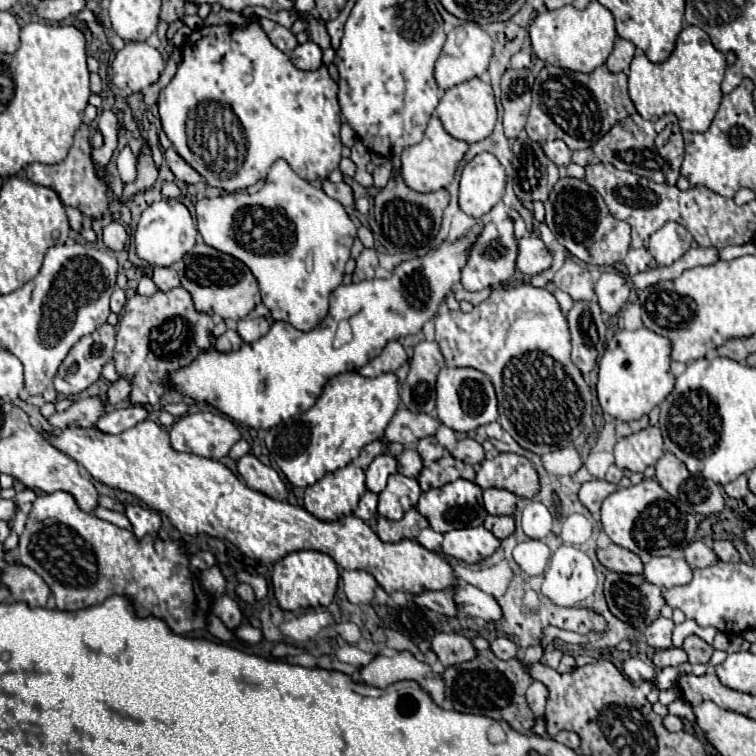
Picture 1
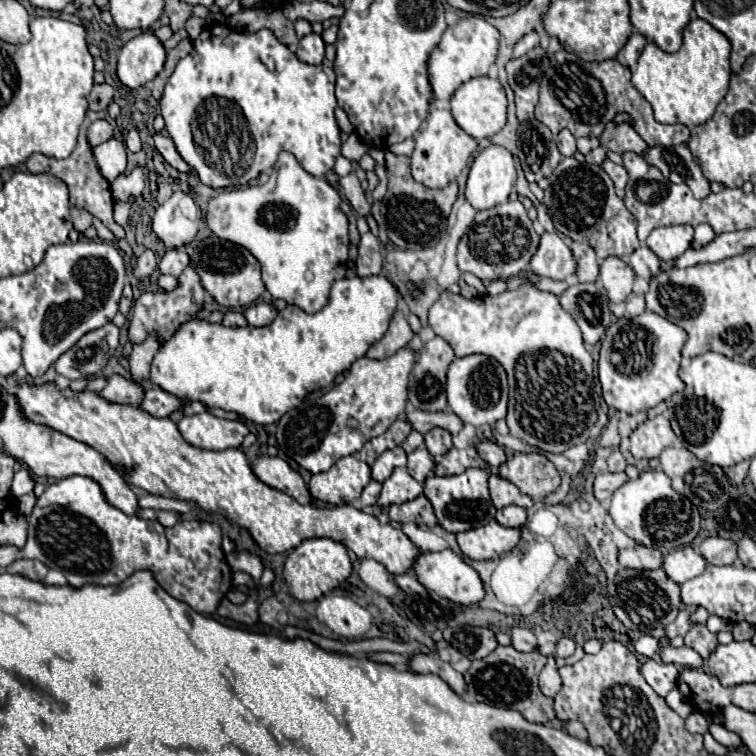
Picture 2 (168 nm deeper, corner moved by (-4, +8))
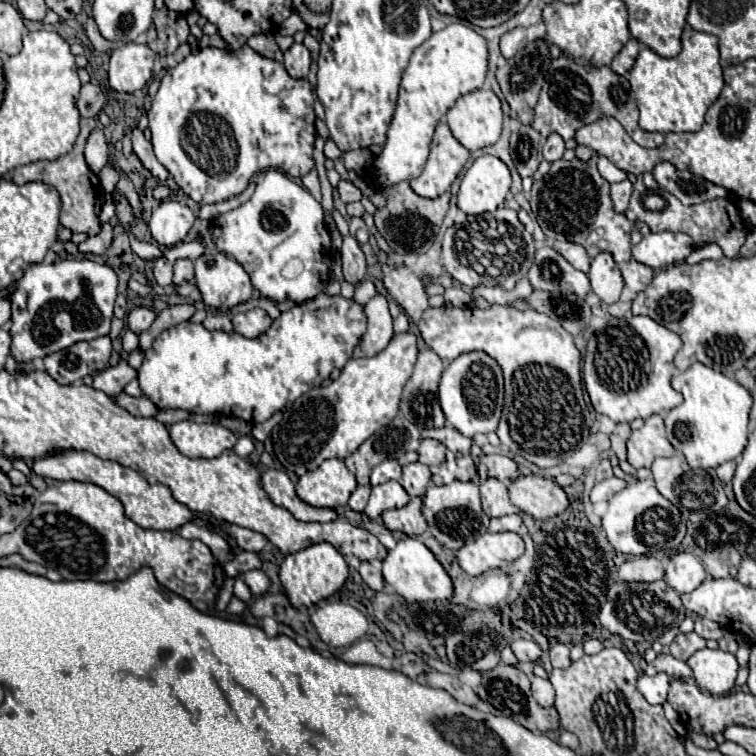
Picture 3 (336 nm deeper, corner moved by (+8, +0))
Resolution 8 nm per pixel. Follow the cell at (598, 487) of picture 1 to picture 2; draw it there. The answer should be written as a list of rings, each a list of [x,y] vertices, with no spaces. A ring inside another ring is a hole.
[[[604,472],[604,474],[596,476],[596,482],[594,482],[594,496],[596,496],[596,500],[600,500],[600,502],[608,500],[628,480],[630,478],[624,472],[620,472],[620,474]]]

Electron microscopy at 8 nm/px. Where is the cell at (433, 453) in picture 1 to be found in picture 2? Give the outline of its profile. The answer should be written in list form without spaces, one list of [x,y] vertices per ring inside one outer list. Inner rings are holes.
[[[436,428],[436,430],[430,430],[426,436],[424,436],[424,442],[426,442],[426,448],[432,456],[440,456],[440,454],[446,454],[450,448],[452,448],[452,436],[448,430],[444,428]]]

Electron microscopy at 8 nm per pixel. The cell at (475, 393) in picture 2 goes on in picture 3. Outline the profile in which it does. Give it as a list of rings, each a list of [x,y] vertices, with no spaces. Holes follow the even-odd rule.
[[[468,352],[458,356],[448,364],[440,378],[440,406],[450,422],[458,432],[464,436],[474,436],[478,432],[494,432],[500,420],[504,402],[504,388],[502,388],[502,370],[484,352]]]

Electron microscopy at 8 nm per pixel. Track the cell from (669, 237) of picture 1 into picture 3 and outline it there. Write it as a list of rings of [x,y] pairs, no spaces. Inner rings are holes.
[[[652,232],[648,236],[644,236],[634,248],[632,248],[632,256],[658,270],[670,264],[678,264],[684,262],[684,258],[694,250],[692,238],[688,234],[682,232]]]

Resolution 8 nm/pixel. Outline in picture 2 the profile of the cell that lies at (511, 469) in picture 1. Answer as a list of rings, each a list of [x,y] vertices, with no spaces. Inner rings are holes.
[[[516,454],[498,468],[498,474],[534,500],[542,500],[560,486],[560,474],[544,454]]]

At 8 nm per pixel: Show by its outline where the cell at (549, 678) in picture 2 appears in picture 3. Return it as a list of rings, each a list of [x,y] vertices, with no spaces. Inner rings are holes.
[[[532,676],[532,692],[534,692],[534,698],[540,706],[552,706],[554,704],[554,688],[552,688],[550,680]]]

